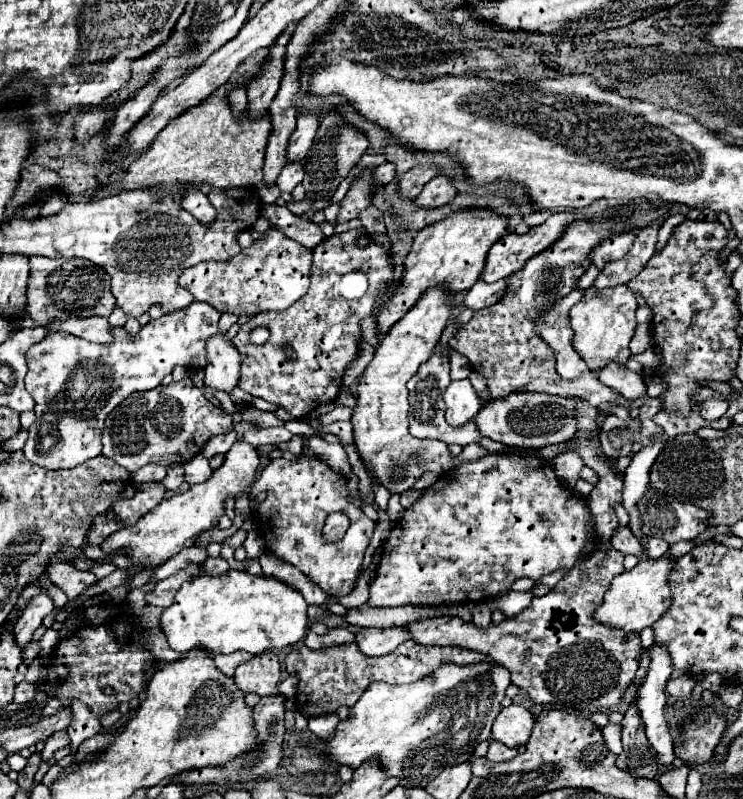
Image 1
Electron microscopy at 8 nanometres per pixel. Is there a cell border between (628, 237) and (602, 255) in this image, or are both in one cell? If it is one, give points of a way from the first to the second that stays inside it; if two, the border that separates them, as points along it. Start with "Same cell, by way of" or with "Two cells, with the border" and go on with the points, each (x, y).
Same cell, by way of (611, 249)

